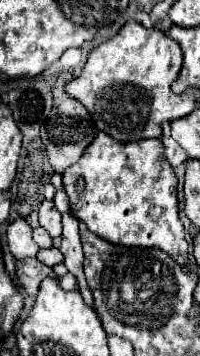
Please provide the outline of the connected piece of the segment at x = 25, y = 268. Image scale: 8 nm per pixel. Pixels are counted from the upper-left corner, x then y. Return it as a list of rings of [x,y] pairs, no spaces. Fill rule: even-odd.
[[[38,258],[18,260],[16,262],[16,274],[18,274],[18,280],[22,282],[22,288],[30,296],[36,296],[40,280],[44,280],[46,276],[54,276],[56,278],[56,274],[52,272],[52,268],[46,266],[46,264],[42,264]]]

